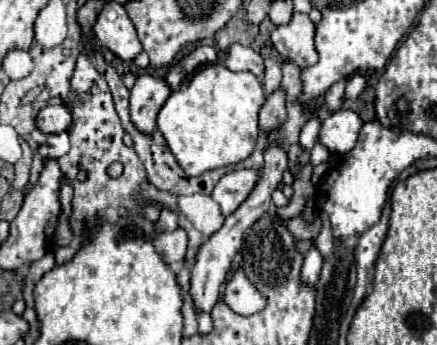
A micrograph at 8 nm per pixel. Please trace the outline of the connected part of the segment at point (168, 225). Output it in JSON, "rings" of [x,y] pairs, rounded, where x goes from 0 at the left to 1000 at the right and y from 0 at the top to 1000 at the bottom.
{"rings":[[[375,606],[371,617],[366,617],[366,664],[371,670],[398,670],[398,664],[407,664],[407,629],[403,629],[403,617],[394,617],[394,612],[384,612],[384,606]]]}

